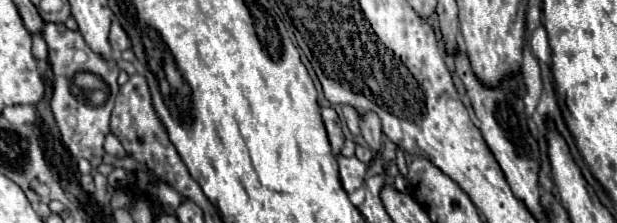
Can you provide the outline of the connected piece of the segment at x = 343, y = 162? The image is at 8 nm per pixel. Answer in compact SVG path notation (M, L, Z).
M337 156L337 162L339 162L341 184L343 184L343 188L345 188L347 194L351 194L351 192L357 190L359 186L363 186L365 172L367 172L367 166L365 166L363 162L359 162L355 156L353 156L353 158Z

